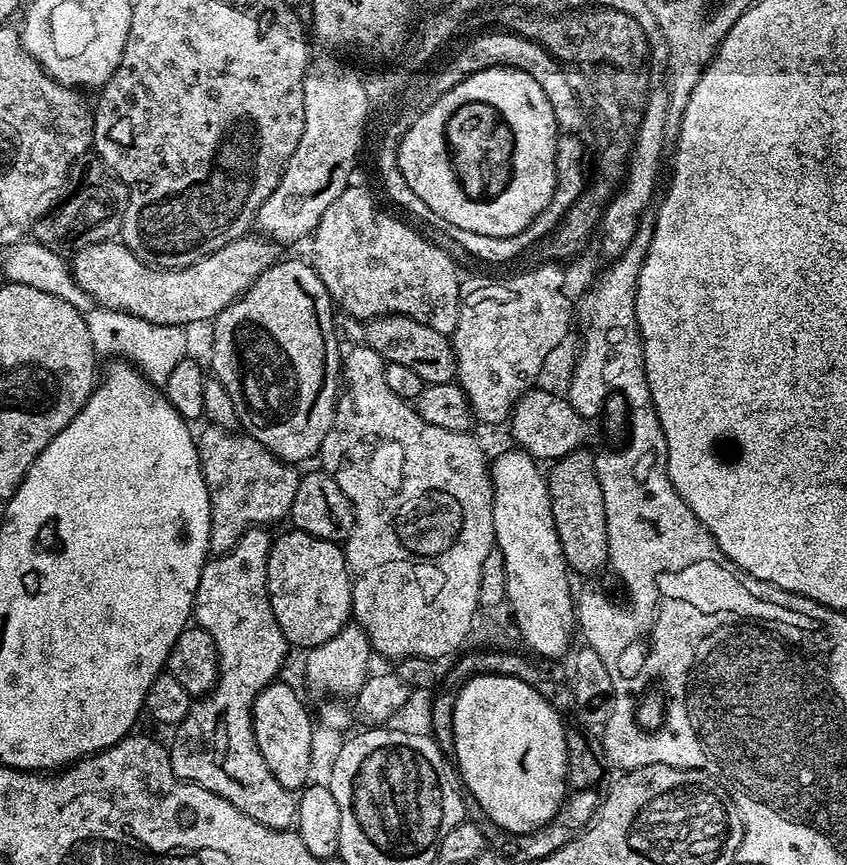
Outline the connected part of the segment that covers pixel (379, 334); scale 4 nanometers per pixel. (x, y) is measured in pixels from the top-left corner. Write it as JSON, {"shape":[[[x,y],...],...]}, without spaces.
{"shape":[[[377,316],[367,321],[366,342],[384,361],[414,370],[425,384],[451,384],[456,380],[456,351],[445,333],[434,330],[427,322],[409,316]]]}

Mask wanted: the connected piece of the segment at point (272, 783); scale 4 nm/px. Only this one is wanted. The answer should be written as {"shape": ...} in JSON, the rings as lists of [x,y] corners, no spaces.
{"shape":[[[263,527],[252,528],[242,534],[235,546],[223,556],[209,559],[205,563],[196,587],[194,620],[214,638],[218,650],[220,676],[216,685],[207,696],[199,697],[193,703],[190,714],[175,725],[176,737],[170,743],[172,769],[180,780],[187,784],[197,784],[230,802],[250,818],[265,824],[276,832],[291,829],[296,823],[296,800],[293,793],[287,792],[270,774],[266,762],[256,745],[252,729],[252,707],[256,696],[277,679],[280,667],[284,664],[284,655],[290,651],[288,639],[282,634],[274,618],[274,610],[268,597],[268,552],[272,540]]]}

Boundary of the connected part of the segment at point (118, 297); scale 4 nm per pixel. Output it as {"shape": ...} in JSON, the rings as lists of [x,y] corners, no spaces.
{"shape":[[[245,234],[234,242],[214,250],[198,263],[185,268],[158,268],[140,259],[137,253],[129,250],[119,239],[103,240],[80,249],[71,257],[70,267],[73,278],[92,302],[101,308],[129,312],[132,316],[142,318],[145,324],[200,324],[203,320],[215,321],[216,315],[226,306],[230,306],[239,296],[243,296],[248,287],[258,279],[262,273],[277,263],[277,245],[273,241],[259,234]]]}

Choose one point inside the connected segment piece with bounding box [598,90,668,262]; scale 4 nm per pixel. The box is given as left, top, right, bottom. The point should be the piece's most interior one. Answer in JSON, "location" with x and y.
{"location":[620,221]}

